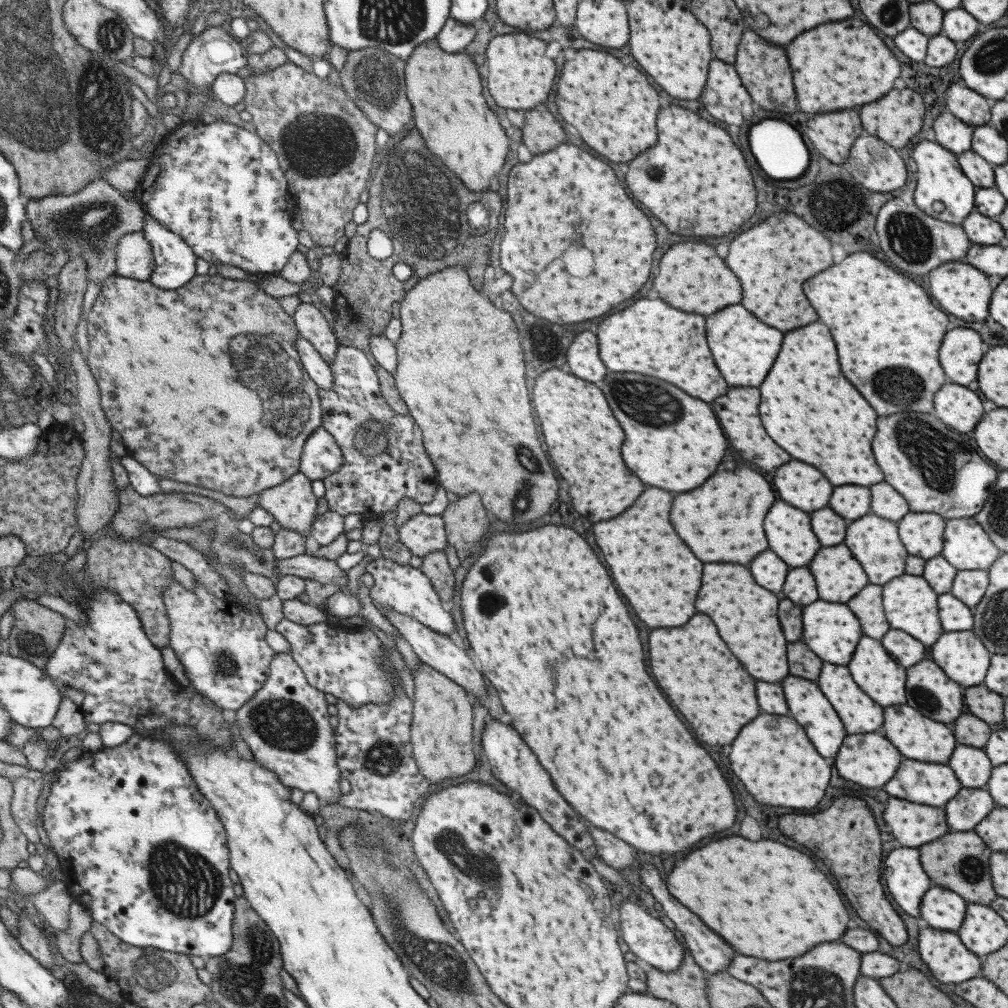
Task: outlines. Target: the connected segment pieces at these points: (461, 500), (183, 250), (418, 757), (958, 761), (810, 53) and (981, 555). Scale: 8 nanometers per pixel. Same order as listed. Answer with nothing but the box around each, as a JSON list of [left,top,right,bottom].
[[441,492,487,560],[142,212,198,290],[410,661,476,783],[946,746,992,788],[787,18,899,114],[940,517,999,571]]

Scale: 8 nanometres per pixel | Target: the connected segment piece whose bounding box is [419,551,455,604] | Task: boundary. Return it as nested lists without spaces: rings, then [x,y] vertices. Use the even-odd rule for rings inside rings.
[[[433,551],[429,555],[422,556],[422,563],[419,567],[430,583],[434,587],[434,591],[438,593],[443,604],[449,600],[453,594],[453,586],[455,586],[453,571],[449,570],[443,551]]]

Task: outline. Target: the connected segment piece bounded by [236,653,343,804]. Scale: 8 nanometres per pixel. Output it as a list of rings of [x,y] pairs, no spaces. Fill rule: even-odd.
[[[279,653],[272,664],[270,679],[262,690],[249,699],[236,711],[236,724],[242,740],[250,748],[253,758],[262,765],[279,773],[283,784],[289,788],[299,788],[303,792],[316,792],[324,804],[337,803],[341,792],[342,772],[338,765],[338,751],[335,730],[329,722],[329,704],[325,700],[325,693],[312,685],[301,665],[291,653]]]

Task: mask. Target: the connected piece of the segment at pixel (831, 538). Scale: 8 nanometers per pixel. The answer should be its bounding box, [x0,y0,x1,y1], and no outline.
[811,508,845,546]

